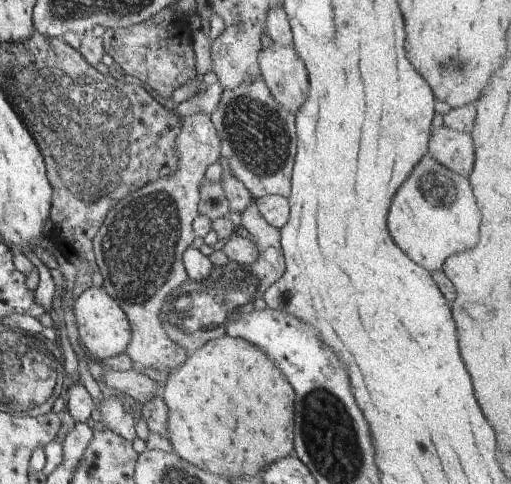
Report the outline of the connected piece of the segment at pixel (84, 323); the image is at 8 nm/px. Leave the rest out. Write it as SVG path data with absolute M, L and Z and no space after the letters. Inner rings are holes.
M90 287L75 301L73 307L76 327L80 333L80 341L88 355L101 362L125 353L128 343L132 339L132 331L130 330L130 321L118 301L103 287Z

